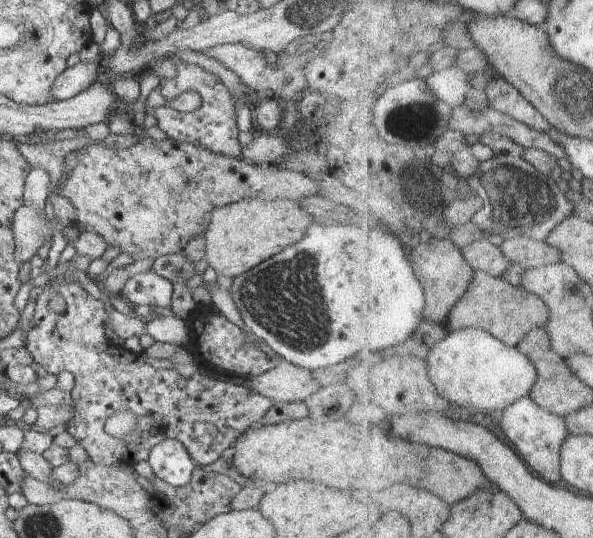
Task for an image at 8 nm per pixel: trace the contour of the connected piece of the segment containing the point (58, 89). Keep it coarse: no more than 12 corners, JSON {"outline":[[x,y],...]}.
{"outline":[[79,60],[54,81],[51,101],[66,100],[98,81],[101,62]]}

